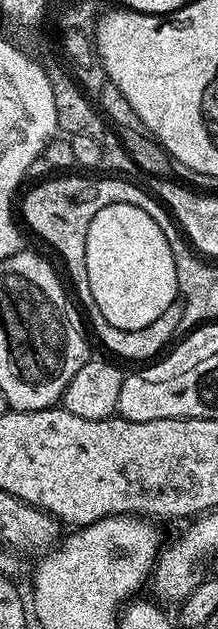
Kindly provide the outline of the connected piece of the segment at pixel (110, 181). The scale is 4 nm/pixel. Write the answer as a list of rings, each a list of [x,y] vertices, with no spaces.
[[[57,174],[52,178],[45,178],[34,183],[37,185],[26,194],[25,201],[22,204],[20,201],[20,219],[23,224],[23,219],[25,219],[24,227],[26,229],[29,227],[47,247],[54,248],[58,258],[65,263],[65,268],[69,271],[70,281],[68,280],[68,283],[77,284],[76,303],[79,305],[92,335],[94,337],[97,335],[101,339],[101,344],[107,351],[114,352],[114,354],[109,354],[114,357],[122,356],[125,360],[152,361],[154,358],[160,357],[166,351],[170,341],[178,335],[177,327],[181,321],[181,309],[174,306],[163,310],[163,314],[159,314],[159,318],[155,318],[155,322],[151,322],[151,326],[143,326],[143,330],[119,330],[115,326],[111,326],[111,322],[107,322],[107,318],[103,318],[99,305],[91,295],[91,282],[87,282],[87,258],[85,257],[87,254],[87,230],[91,226],[91,218],[95,218],[95,214],[99,214],[99,210],[103,210],[103,206],[112,204],[139,206],[139,210],[151,214],[151,218],[155,218],[155,222],[159,222],[159,226],[167,234],[172,233],[172,228],[175,228],[174,217],[152,192],[146,190],[142,185],[141,189],[139,185],[132,184],[129,181],[132,179],[116,180],[113,176],[97,176],[92,180],[89,177],[92,175],[89,174],[73,175]]]

